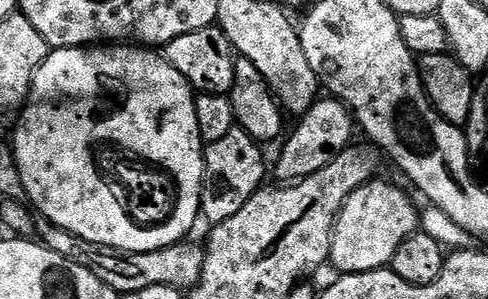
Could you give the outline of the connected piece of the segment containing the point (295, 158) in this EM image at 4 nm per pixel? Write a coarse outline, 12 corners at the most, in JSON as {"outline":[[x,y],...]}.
{"outline":[[317,98],[283,140],[284,185],[318,173],[353,142],[352,112]]}

